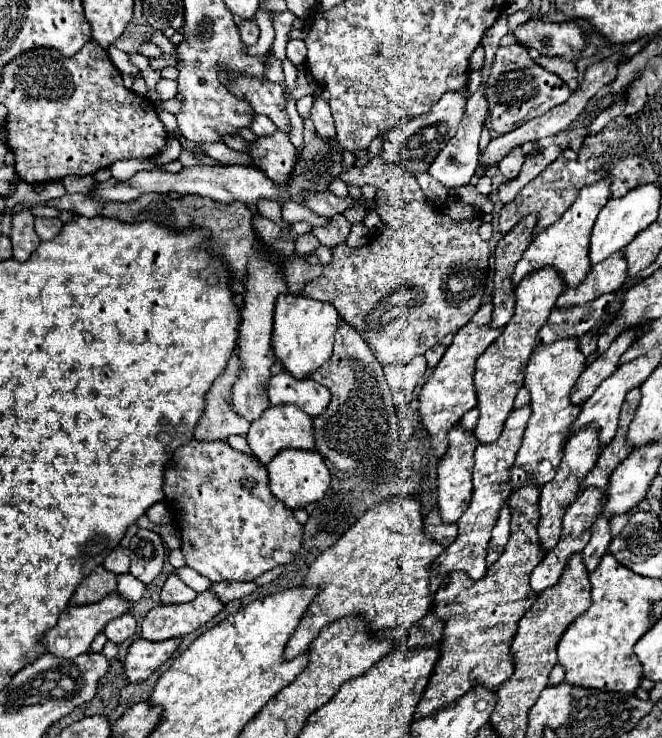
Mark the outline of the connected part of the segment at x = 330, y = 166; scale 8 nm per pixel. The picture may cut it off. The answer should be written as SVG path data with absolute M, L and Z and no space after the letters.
M306 118L304 120L304 148L300 150L300 156L298 156L298 166L294 168L294 178L290 180L288 184L288 192L290 192L290 198L294 202L300 202L300 190L302 188L308 188L308 190L316 190L316 192L322 192L322 190L328 190L328 184L332 178L340 176L340 172L352 168L356 162L354 154L344 150L342 146L338 146L336 140L322 140L316 130L314 130L314 124Z

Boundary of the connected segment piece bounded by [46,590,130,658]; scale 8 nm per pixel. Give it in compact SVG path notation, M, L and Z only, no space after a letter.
M114 590L114 594L108 594L106 598L102 598L98 604L90 604L90 606L68 606L58 624L46 632L46 646L50 654L58 654L60 658L76 658L78 654L88 652L94 636L98 632L104 630L104 626L108 624L108 620L118 618L122 614L126 614L130 610L130 602L126 602L126 598L122 598L122 594L118 594Z

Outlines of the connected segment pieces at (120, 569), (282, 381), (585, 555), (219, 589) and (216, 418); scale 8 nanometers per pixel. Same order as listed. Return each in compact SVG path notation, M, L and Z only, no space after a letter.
M116 546L104 560L104 568L114 572L114 574L128 572L128 566L130 566L130 556L128 556L128 550L124 546Z
M280 372L268 382L268 400L272 406L294 404L300 406L308 416L318 416L330 402L330 390L312 378L294 378L292 374Z
M598 518L594 522L594 526L590 528L590 542L582 550L582 560L584 560L584 566L588 572L592 572L600 564L600 558L608 552L610 540L612 540L612 536L610 536L610 528L608 528L608 520Z
M218 582L218 584L212 584L210 586L210 592L214 596L218 596L224 604L230 602L230 600L248 596L254 590L256 590L256 584L254 582Z
M238 348L228 360L222 376L216 378L214 386L206 394L204 416L194 430L198 440L224 440L230 434L246 434L250 422L232 410L232 386L240 374L240 354Z

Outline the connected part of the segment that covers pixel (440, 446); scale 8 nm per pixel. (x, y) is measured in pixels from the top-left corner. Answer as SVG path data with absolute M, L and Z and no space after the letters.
M484 304L478 308L474 318L458 330L454 336L452 344L446 348L446 354L438 362L436 368L432 368L432 374L428 376L426 384L420 390L418 396L418 414L420 422L424 424L428 432L428 440L436 452L436 456L442 456L448 448L448 430L454 428L460 418L476 406L476 390L474 390L474 364L476 358L500 336L502 330L490 326L490 316L492 316L492 304Z

